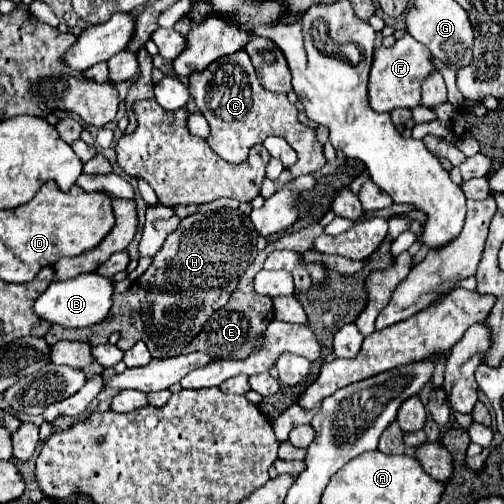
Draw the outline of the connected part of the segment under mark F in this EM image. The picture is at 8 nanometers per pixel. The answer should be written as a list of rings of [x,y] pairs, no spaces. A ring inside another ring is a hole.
[[[409,33],[401,37],[393,47],[379,47],[373,55],[371,75],[369,75],[369,107],[379,113],[391,113],[393,109],[407,107],[413,109],[421,105],[421,81],[425,75],[435,71],[431,65],[431,53],[425,45],[413,39]]]

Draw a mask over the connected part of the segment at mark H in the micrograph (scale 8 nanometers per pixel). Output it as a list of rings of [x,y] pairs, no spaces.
[[[217,209],[209,211],[209,215],[189,215],[181,219],[179,229],[167,237],[149,269],[133,281],[125,293],[113,295],[113,307],[105,321],[87,329],[65,329],[53,325],[45,335],[45,341],[55,345],[63,339],[71,339],[97,345],[107,343],[111,333],[119,333],[119,347],[123,351],[131,349],[137,341],[143,341],[157,359],[181,355],[205,321],[215,313],[215,301],[227,293],[233,283],[237,283],[237,277],[245,273],[255,255],[257,231],[249,217],[239,209]]]

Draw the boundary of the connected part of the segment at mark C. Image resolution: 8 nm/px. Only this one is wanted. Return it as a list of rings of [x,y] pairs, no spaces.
[[[245,51],[221,57],[205,71],[189,75],[189,93],[211,127],[211,133],[205,139],[207,145],[227,163],[245,163],[253,143],[263,143],[269,135],[283,137],[297,151],[298,161],[289,168],[293,178],[313,173],[327,163],[323,145],[315,137],[315,129],[297,119],[297,107],[289,103],[285,93],[277,95],[259,85],[251,59]]]

